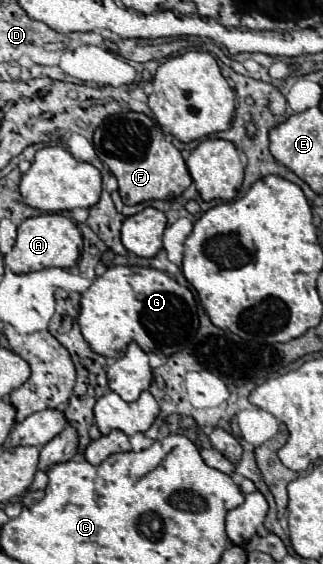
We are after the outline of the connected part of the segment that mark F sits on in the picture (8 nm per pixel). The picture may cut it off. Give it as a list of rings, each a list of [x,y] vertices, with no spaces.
[[[125,112],[107,118],[93,136],[97,158],[109,166],[119,182],[119,194],[133,206],[147,200],[173,200],[191,184],[191,174],[181,152],[165,140],[161,126],[145,114]]]

